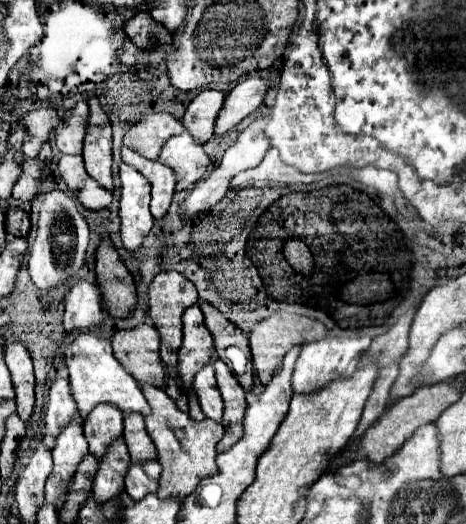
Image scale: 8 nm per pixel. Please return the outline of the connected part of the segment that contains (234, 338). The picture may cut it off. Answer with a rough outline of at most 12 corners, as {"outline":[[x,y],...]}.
{"outline":[[198,301],[218,357],[230,345],[250,353],[248,337],[214,305]]}

